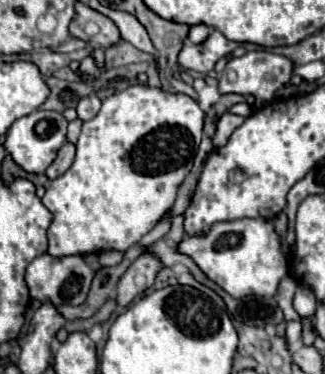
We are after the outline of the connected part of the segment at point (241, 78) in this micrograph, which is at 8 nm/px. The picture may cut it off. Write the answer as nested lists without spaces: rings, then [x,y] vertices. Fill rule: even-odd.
[[[257,50],[257,52],[247,52],[239,58],[231,58],[225,66],[225,70],[221,72],[221,78],[219,78],[219,92],[221,94],[229,94],[229,92],[235,92],[235,94],[253,94],[257,104],[265,104],[269,100],[273,100],[275,92],[289,82],[291,78],[291,72],[293,72],[293,64],[289,62],[289,58],[285,56],[279,56],[279,54],[273,54],[273,52],[265,52],[265,50]]]

